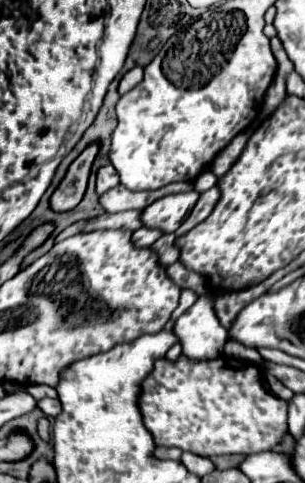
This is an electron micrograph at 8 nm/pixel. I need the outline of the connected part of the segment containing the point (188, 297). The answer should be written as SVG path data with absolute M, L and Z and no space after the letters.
M183 288L181 290L181 298L179 298L179 306L177 306L177 310L173 312L173 320L177 320L189 306L193 306L197 302L197 294L193 292L193 290L189 290L189 288Z

